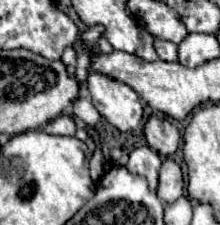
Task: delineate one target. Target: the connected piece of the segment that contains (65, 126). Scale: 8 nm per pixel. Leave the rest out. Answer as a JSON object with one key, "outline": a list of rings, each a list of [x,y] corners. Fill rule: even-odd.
{"outline":[[[62,114],[54,120],[50,120],[50,128],[44,128],[48,134],[62,134],[62,136],[74,136],[76,122],[70,114]]]}

